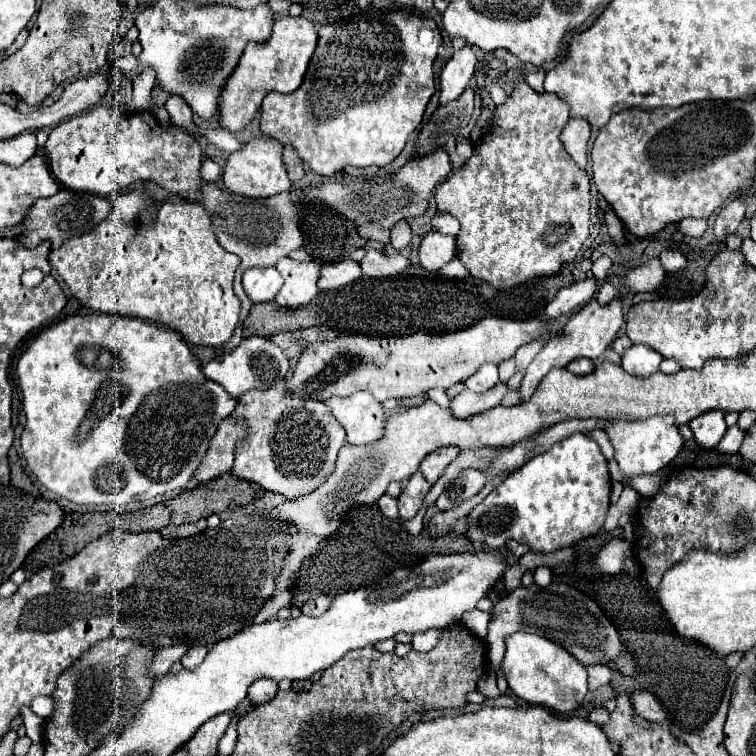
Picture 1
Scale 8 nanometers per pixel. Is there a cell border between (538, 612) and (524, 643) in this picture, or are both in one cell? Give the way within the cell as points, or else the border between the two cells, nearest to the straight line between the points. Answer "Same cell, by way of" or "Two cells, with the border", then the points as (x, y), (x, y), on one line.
Two cells, with the border (509, 689), (501, 667), (506, 655), (507, 637), (513, 633), (524, 631), (539, 634), (565, 648), (577, 660)

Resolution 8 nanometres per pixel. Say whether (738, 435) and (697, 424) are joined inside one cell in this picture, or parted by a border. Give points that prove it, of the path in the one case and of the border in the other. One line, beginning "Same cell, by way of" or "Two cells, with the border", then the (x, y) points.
Two cells, with the border (715, 450), (717, 448), (717, 445), (722, 441), (722, 438), (724, 437), (724, 434), (726, 433), (726, 430), (729, 427)

